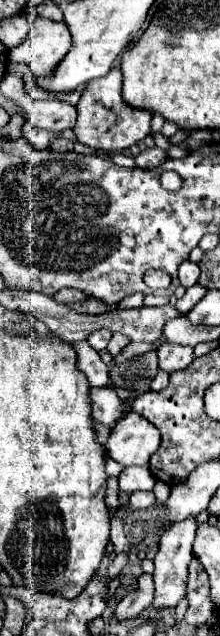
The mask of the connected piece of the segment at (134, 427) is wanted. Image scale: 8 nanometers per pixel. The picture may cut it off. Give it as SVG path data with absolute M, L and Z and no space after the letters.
M128 413L120 419L106 441L108 455L122 467L148 465L150 455L160 447L160 431L144 417Z

